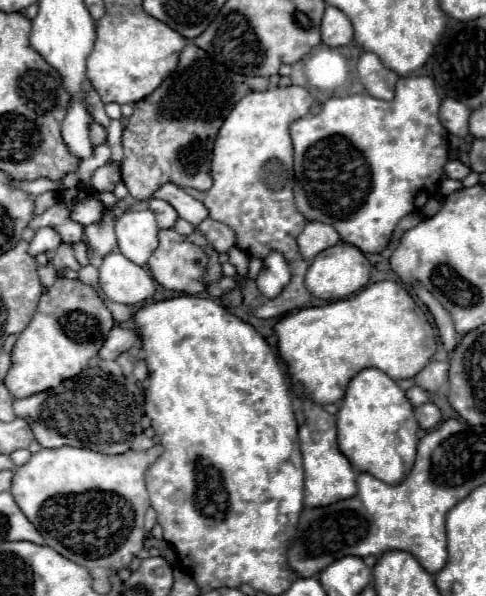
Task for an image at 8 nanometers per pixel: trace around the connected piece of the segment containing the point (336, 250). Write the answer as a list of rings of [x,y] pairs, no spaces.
[[[336,244],[320,252],[306,272],[306,288],[320,300],[342,300],[362,290],[370,280],[370,264],[366,256],[352,244]]]

